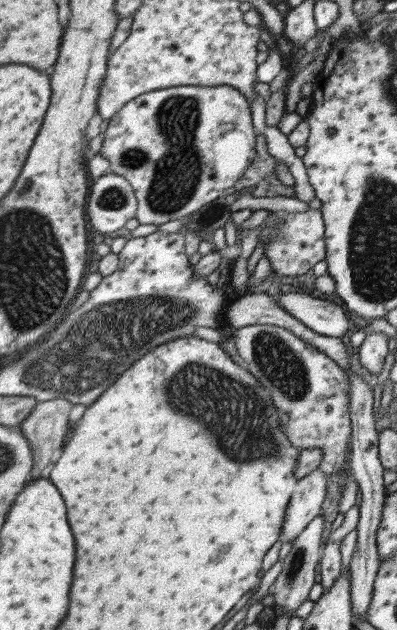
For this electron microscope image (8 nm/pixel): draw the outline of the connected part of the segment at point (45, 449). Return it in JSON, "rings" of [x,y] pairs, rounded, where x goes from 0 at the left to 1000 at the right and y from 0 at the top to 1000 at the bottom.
{"rings":[[[136,632],[131,635],[98,638],[81,649],[81,654],[48,673],[50,683],[71,697],[73,708],[86,717],[86,733],[91,733],[91,724],[106,730],[106,733],[91,733],[96,746],[81,749],[81,762],[106,752],[106,746],[116,743],[116,737],[126,737],[121,730],[131,727],[136,714],[156,708],[156,702],[161,702],[161,695],[166,695],[166,689],[171,689],[171,657],[176,657],[184,643],[186,641],[161,632]]]}

